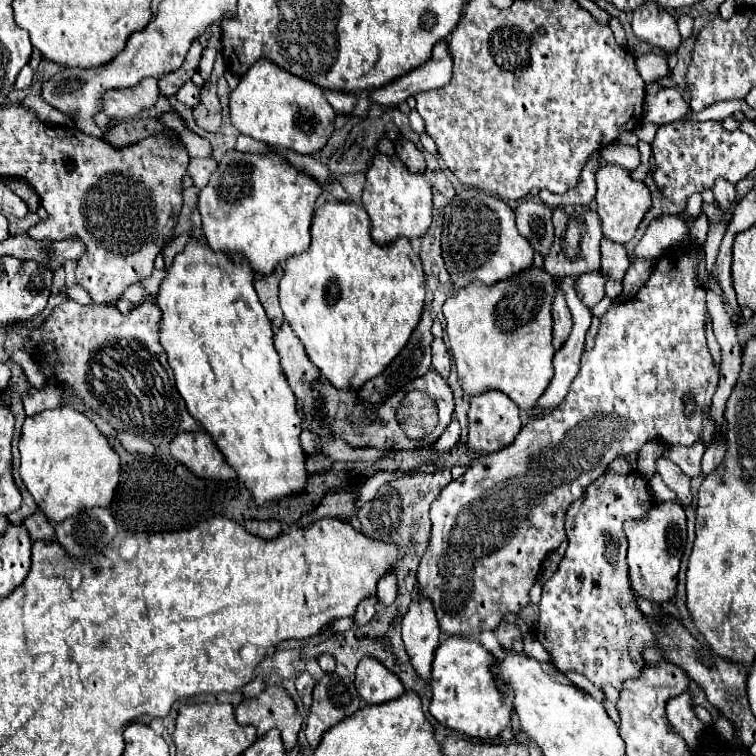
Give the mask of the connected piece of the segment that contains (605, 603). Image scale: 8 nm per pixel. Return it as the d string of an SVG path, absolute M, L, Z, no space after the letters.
M607 470L593 484L587 486L583 498L575 500L565 514L565 532L567 532L567 552L559 562L557 572L543 584L543 596L539 602L539 624L535 638L545 646L545 650L553 656L555 666L565 670L575 670L587 676L595 686L613 684L619 688L619 682L627 678L635 678L643 668L641 652L651 646L651 630L647 630L645 616L637 608L637 602L631 592L631 584L627 578L627 540L623 534L623 522L633 518L643 518L653 504L653 496L649 492L647 480L639 474L617 474Z

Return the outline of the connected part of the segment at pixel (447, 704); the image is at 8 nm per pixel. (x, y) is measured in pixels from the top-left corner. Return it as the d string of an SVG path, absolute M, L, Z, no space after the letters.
M447 636L437 650L431 670L431 716L447 728L459 730L471 738L493 740L509 726L511 698L503 696L495 684L495 656L473 638Z

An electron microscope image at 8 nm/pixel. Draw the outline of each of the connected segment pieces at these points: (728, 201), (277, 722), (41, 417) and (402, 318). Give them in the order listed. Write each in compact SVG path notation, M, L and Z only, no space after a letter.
M717 178L713 184L713 194L715 194L715 202L719 204L721 210L733 212L733 208L735 208L735 186L729 180Z
M279 684L267 686L255 698L245 698L235 708L235 718L239 724L257 726L259 736L269 732L271 728L277 728L281 732L285 750L291 750L297 744L297 734L303 724L295 702Z
M59 406L27 416L19 438L19 452L21 480L49 520L61 522L81 508L111 504L119 484L119 456L83 414Z
M339 200L325 202L313 216L309 250L287 258L285 262L279 300L285 320L303 342L309 360L319 372L339 390L357 390L389 366L391 358L395 358L395 354L407 344L411 330L415 330L415 322L419 322L425 302L421 258L403 236L387 246L375 244L369 234L367 212L361 204Z

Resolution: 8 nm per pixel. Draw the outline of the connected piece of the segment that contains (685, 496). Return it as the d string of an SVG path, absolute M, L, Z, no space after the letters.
M659 456L655 460L655 466L657 466L657 474L661 474L663 482L677 492L677 498L681 504L691 504L693 496L691 496L691 488L689 488L689 476L685 476L681 472L681 468L677 464L673 464L669 458L665 456Z

